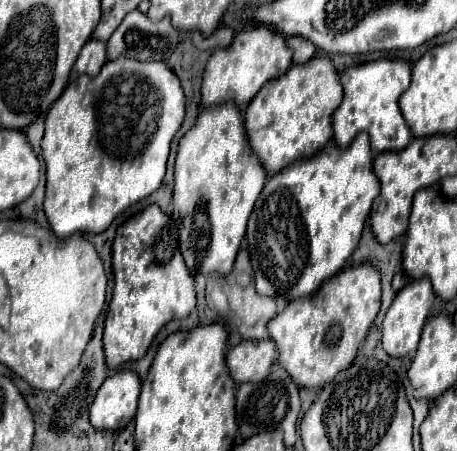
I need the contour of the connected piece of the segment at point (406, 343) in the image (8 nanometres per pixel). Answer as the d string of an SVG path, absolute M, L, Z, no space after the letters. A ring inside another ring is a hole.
M418 278L418 280L410 280L394 298L394 302L390 304L386 318L384 318L384 330L382 330L382 346L384 350L394 356L394 358L402 358L410 352L416 350L418 340L420 340L420 332L422 326L428 318L428 312L432 308L434 302L434 292L430 288L430 280L426 278Z

